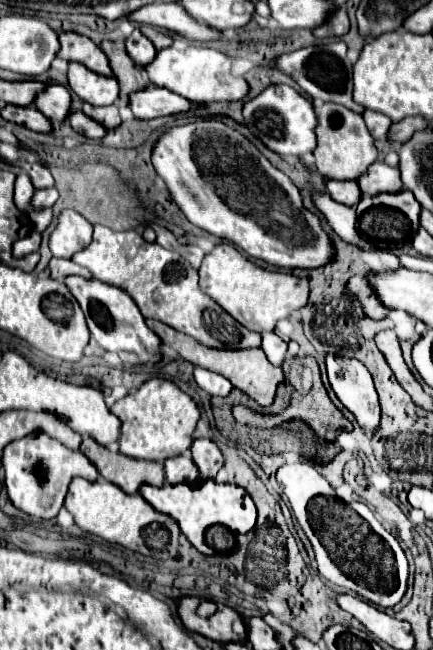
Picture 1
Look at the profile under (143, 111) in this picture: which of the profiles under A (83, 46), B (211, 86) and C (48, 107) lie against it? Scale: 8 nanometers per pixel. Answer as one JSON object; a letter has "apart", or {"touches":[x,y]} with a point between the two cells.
{"A":"apart","B":{"touches":[175,93]},"C":"apart"}

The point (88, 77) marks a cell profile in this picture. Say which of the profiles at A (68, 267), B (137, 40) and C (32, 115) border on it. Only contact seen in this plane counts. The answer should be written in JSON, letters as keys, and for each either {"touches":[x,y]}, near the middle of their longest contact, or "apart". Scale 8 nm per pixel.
{"A":"apart","B":"apart","C":"apart"}

